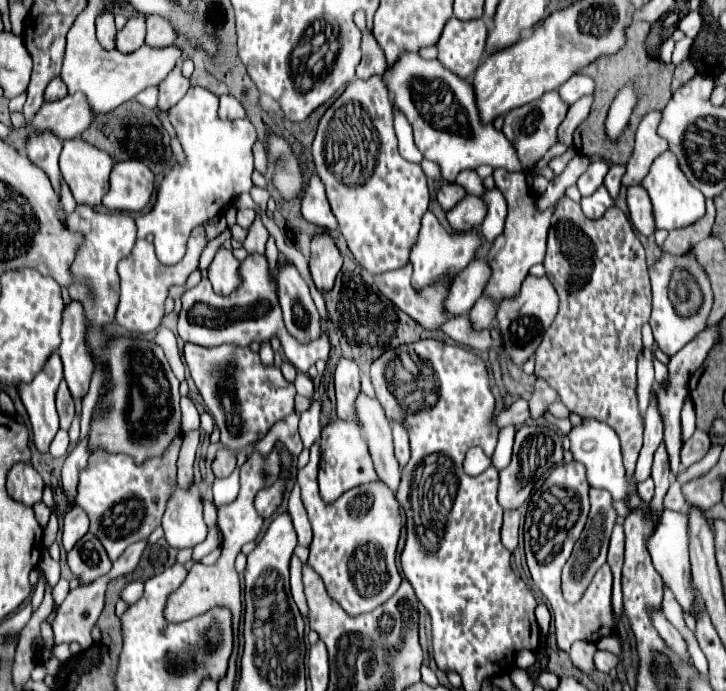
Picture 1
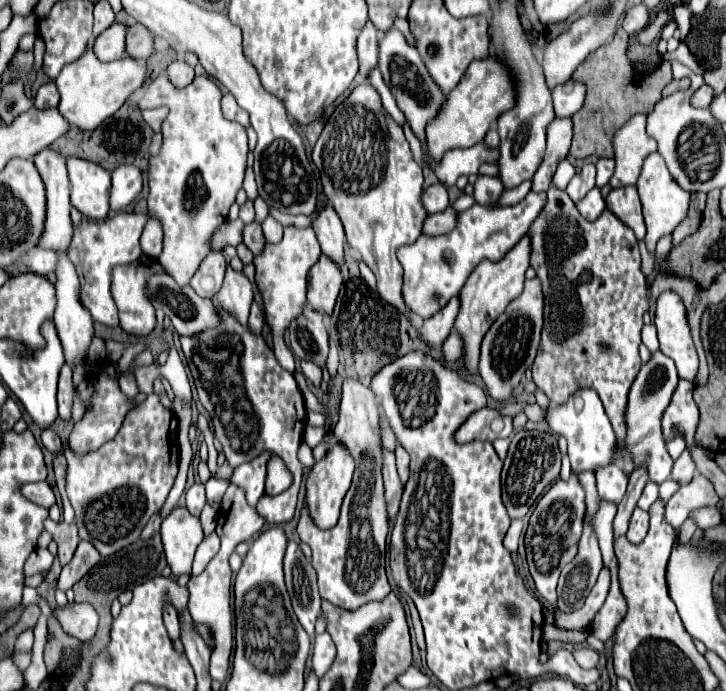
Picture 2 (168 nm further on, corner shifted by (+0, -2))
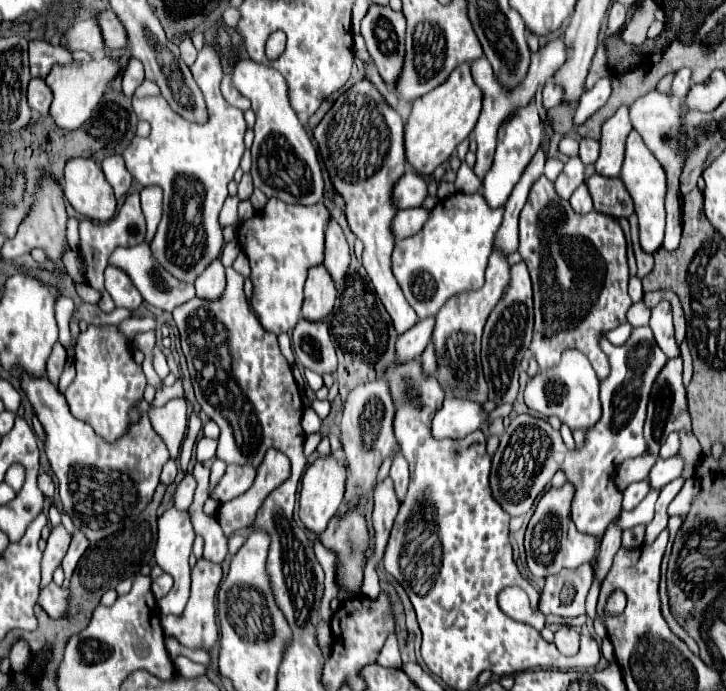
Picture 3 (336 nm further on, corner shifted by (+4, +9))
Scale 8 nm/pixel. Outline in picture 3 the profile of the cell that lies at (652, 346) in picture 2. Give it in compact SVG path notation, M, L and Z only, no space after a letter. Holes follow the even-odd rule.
M638 301L634 303L628 313L626 313L626 319L632 327L640 327L640 325L648 325L648 317L650 317L650 309L644 305L644 301Z

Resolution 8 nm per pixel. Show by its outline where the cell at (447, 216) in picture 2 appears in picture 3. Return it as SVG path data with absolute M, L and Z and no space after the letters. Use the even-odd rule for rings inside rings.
M404 209L398 211L392 219L392 235L396 241L404 237L412 237L414 233L420 231L420 225L424 225L424 217L428 217L426 209Z

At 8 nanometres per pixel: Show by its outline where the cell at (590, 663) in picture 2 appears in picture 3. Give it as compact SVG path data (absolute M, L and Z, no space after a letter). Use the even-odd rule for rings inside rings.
M562 625L556 633L554 633L554 643L556 647L564 653L564 655L574 655L580 647L580 635L576 629Z

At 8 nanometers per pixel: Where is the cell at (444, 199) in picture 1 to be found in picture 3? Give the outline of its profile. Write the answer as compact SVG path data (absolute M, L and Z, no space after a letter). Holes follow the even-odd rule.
M410 169L404 171L404 175L394 183L392 189L392 205L396 209L410 209L420 207L424 197L428 195L428 183L418 173L412 173Z

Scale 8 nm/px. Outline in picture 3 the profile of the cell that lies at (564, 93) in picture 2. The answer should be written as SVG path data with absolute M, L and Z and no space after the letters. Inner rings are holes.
M546 81L544 91L542 91L542 105L544 109L552 109L560 103L562 97L562 89L558 85L554 85L554 81Z

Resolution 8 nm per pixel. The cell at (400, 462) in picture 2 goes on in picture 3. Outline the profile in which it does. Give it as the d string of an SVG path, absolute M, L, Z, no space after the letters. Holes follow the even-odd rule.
M396 453L394 461L392 461L392 469L390 469L390 477L394 483L394 491L398 501L402 503L406 497L406 489L408 489L408 463L402 457L402 453Z

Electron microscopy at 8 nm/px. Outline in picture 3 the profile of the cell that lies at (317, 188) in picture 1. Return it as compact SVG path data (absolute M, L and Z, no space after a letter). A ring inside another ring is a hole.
M332 219L332 225L328 225L328 233L326 233L324 267L330 273L330 277L334 279L334 283L338 283L340 279L344 279L344 275L348 271L348 265L350 265L348 241L346 241L340 225Z

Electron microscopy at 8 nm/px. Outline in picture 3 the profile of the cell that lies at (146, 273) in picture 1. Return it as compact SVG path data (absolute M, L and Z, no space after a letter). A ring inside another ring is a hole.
M106 267L104 287L110 293L110 297L114 299L116 307L126 307L126 309L134 311L142 303L142 297L138 293L138 289L132 285L132 281L128 281L128 275L122 273L120 269Z

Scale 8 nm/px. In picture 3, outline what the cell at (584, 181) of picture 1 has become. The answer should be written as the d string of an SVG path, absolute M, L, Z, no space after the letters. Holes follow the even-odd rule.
M574 157L566 161L562 173L554 181L554 189L562 199L570 199L574 189L580 187L582 183L584 183L584 163L580 161L580 157Z

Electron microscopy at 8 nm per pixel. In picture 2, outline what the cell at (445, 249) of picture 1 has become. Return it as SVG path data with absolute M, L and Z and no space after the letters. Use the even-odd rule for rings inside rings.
M530 192L522 202L506 208L484 208L474 204L458 214L458 226L442 236L422 234L416 242L398 248L398 260L404 268L404 302L422 316L430 318L442 310L452 296L466 284L470 272L486 256L488 260L500 260L504 254L528 232L530 224L542 212L546 204L546 192Z

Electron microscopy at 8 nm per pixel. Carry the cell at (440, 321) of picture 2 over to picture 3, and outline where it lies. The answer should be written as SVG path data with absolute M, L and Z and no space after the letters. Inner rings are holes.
M434 319L432 321L420 321L408 333L398 337L398 341L396 341L396 361L398 363L406 363L406 361L412 361L412 359L422 355L422 351L430 343L432 325L434 325Z

